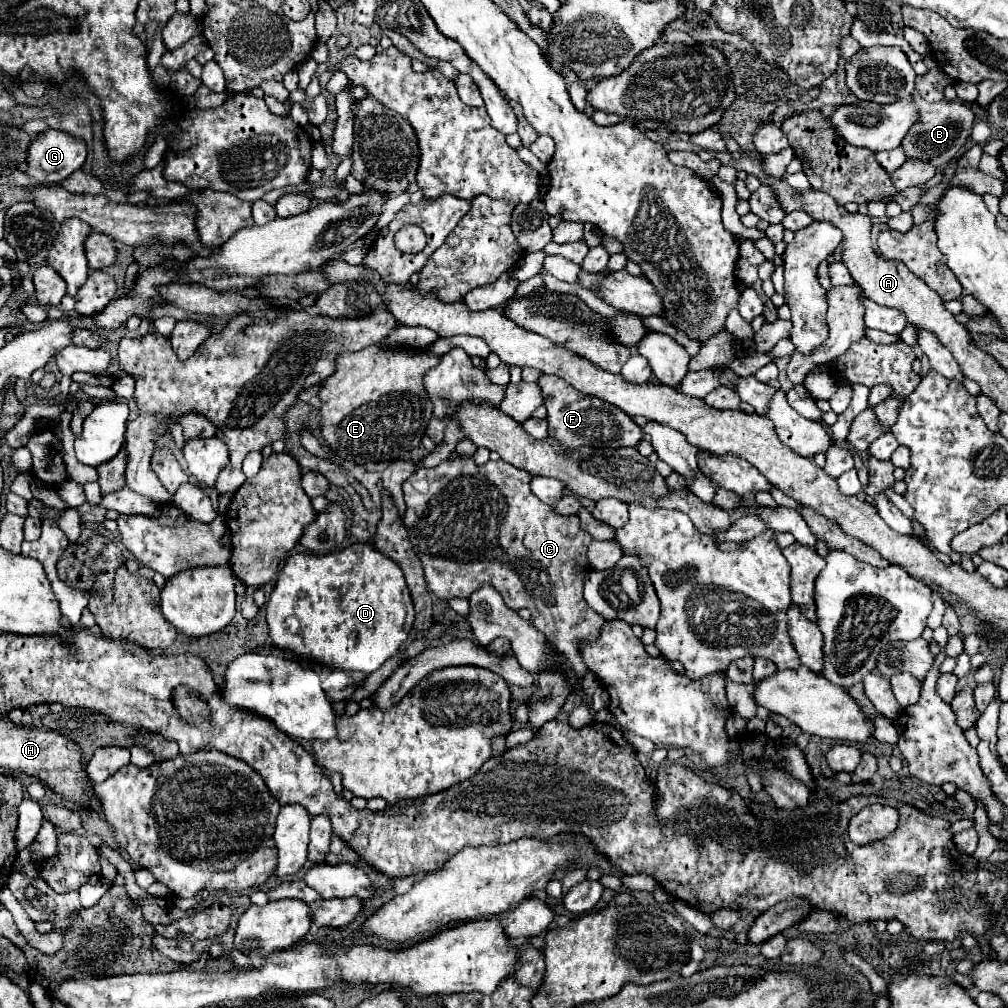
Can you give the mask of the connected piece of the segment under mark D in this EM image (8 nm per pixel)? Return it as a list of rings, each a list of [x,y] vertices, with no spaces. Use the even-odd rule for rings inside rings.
[[[354,543],[328,555],[294,553],[282,567],[274,591],[266,603],[266,623],[276,649],[306,663],[344,671],[376,671],[388,657],[400,651],[414,621],[414,607],[402,569],[368,543]]]

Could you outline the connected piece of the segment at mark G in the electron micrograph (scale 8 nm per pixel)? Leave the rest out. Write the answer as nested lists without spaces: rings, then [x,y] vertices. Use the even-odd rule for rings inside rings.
[[[46,129],[34,137],[28,153],[28,177],[36,185],[58,185],[86,159],[86,145],[64,131]]]

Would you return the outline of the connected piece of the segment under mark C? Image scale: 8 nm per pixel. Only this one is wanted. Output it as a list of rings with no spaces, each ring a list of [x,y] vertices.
[[[454,453],[450,459],[442,461],[440,465],[436,465],[436,467],[432,467],[432,469],[418,469],[412,477],[408,477],[408,479],[404,481],[402,491],[404,491],[404,499],[406,499],[406,507],[408,507],[408,509],[406,509],[406,515],[404,515],[404,525],[406,525],[406,531],[408,531],[408,535],[410,535],[410,543],[412,543],[412,547],[414,547],[414,553],[416,553],[418,559],[422,561],[424,577],[426,577],[426,583],[428,583],[428,591],[430,591],[432,595],[436,595],[438,599],[450,601],[450,599],[454,599],[454,597],[468,597],[468,595],[472,595],[480,585],[490,583],[490,585],[502,595],[504,603],[506,603],[508,607],[512,607],[514,611],[518,611],[518,609],[522,609],[522,607],[530,609],[530,613],[532,613],[532,619],[530,619],[532,625],[534,625],[540,633],[544,633],[546,639],[550,639],[550,643],[554,645],[556,651],[560,651],[560,653],[566,657],[568,665],[578,673],[578,677],[584,677],[586,665],[584,665],[584,661],[582,661],[582,657],[580,657],[580,653],[578,653],[578,645],[580,645],[582,641],[590,641],[590,639],[594,641],[594,639],[598,637],[598,633],[600,633],[604,621],[606,621],[602,615],[598,615],[594,609],[590,609],[590,605],[588,605],[588,603],[584,601],[584,597],[582,597],[582,583],[584,583],[584,577],[586,577],[586,573],[592,569],[590,563],[588,563],[588,557],[586,557],[586,551],[588,551],[588,545],[592,543],[592,537],[586,535],[586,531],[582,531],[582,527],[580,527],[580,523],[578,523],[578,515],[558,515],[558,513],[554,513],[552,507],[544,505],[538,497],[534,497],[532,491],[530,491],[530,479],[534,479],[534,477],[532,477],[528,471],[522,471],[522,469],[518,469],[518,467],[514,467],[514,465],[510,465],[510,463],[506,463],[506,461],[502,461],[502,459],[498,459],[498,461],[488,461],[486,465],[476,465],[472,457],[456,455],[456,453]]]

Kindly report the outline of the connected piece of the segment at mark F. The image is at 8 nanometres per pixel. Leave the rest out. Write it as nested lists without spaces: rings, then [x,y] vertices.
[[[542,375],[538,385],[544,393],[544,405],[548,409],[548,433],[550,437],[558,439],[564,447],[638,447],[642,441],[642,427],[638,427],[632,417],[628,417],[622,409],[590,395],[582,395],[574,387],[570,387],[564,379],[556,375]]]

